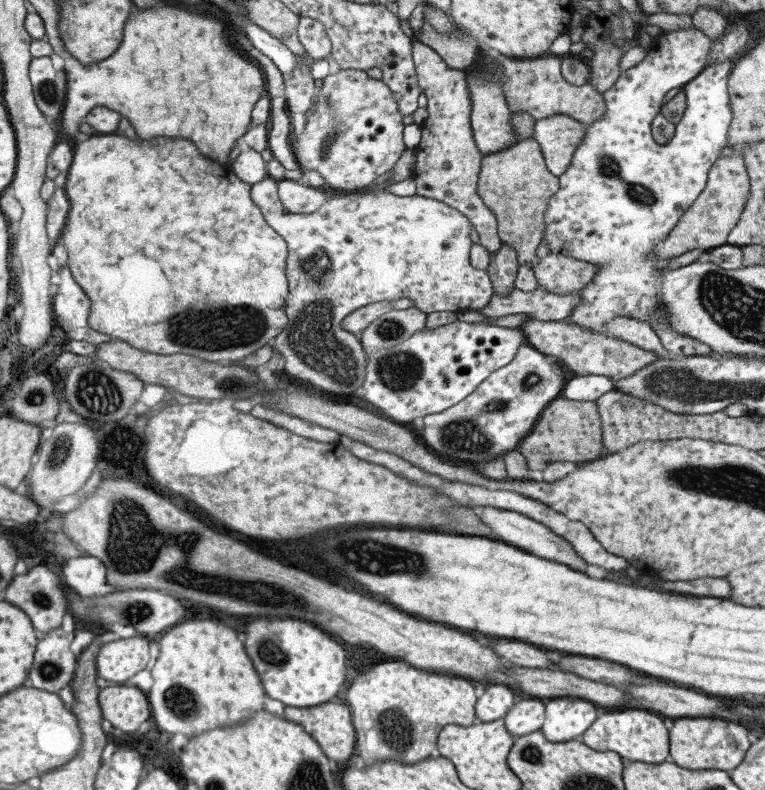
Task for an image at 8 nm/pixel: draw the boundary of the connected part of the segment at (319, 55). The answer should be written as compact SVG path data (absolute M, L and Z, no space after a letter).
M300 17L296 36L304 52L313 60L326 59L329 56L332 46L327 39L323 26L317 20Z

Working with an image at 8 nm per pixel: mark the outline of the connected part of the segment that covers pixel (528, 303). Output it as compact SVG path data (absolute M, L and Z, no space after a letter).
M537 286L534 291L529 292L519 289L513 289L506 295L494 292L486 306L475 311L491 318L491 324L496 318L507 314L530 315L531 319L543 322L563 321L570 315L579 299L577 290L567 294L552 294L542 286Z

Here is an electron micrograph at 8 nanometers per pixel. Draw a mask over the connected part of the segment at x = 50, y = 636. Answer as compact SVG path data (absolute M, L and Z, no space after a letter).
M63 628L42 635L35 655L35 666L30 670L29 686L57 693L65 684L72 682L78 670L78 656L71 648L75 637L76 631L65 632Z

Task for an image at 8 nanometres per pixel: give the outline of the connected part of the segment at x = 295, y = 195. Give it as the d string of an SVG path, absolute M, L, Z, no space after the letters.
M284 178L276 181L276 193L282 208L291 214L315 212L328 199L307 184L299 185L297 181Z

